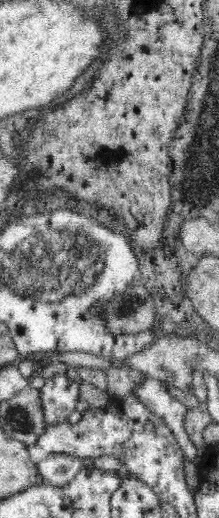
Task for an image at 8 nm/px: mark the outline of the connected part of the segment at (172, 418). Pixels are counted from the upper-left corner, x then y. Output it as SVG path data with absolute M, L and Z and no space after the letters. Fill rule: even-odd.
M141 373L141 377L135 381L128 395L135 402L133 405L139 404L141 408L156 415L174 435L184 455L196 462L197 448L184 430L185 412L188 409L169 395L162 387L161 380Z

